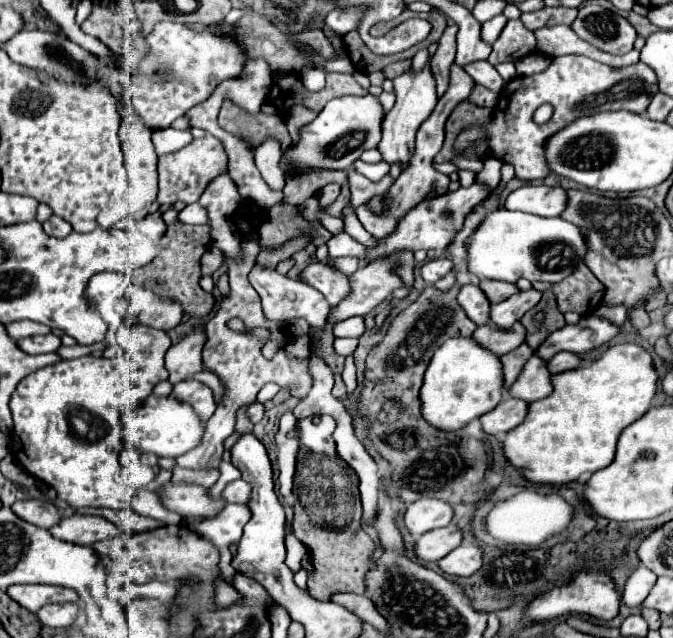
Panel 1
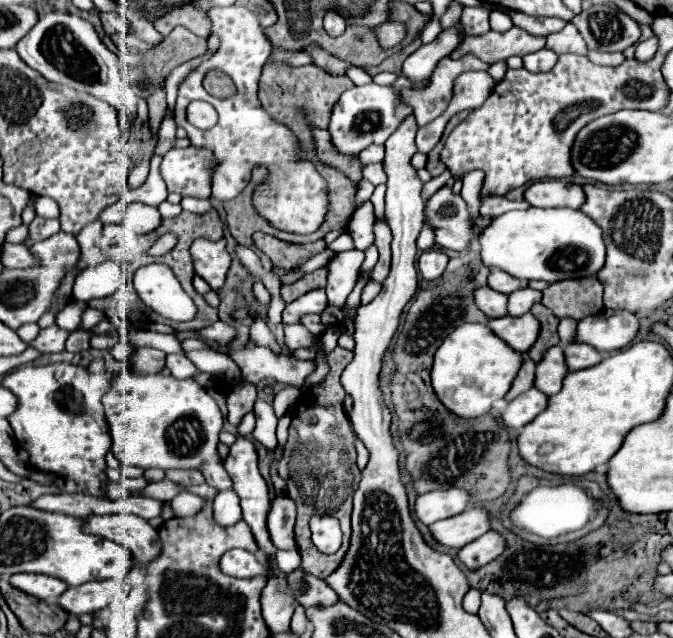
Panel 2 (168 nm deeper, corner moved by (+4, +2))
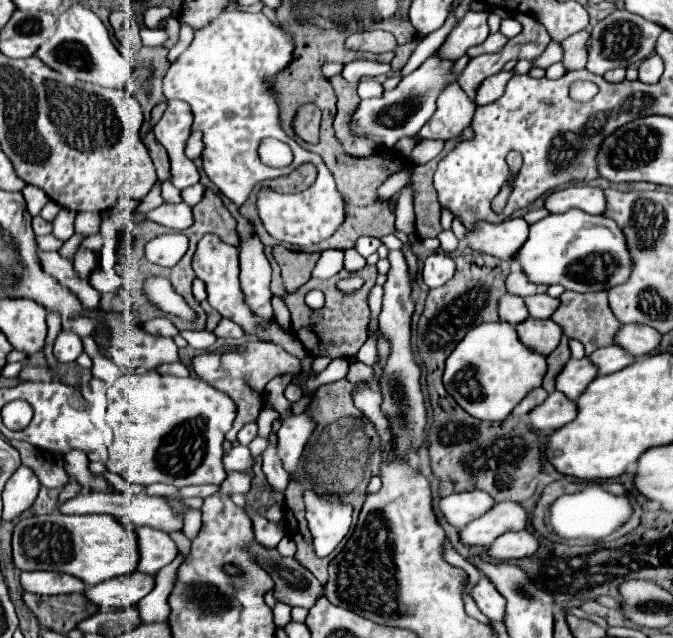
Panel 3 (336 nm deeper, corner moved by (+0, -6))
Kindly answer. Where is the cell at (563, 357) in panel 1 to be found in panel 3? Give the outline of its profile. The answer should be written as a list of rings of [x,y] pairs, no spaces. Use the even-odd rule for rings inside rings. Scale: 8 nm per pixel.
[[[617,344],[607,346],[607,348],[599,348],[589,358],[597,364],[599,374],[613,374],[613,372],[617,372],[617,370],[621,370],[633,362],[633,356]]]

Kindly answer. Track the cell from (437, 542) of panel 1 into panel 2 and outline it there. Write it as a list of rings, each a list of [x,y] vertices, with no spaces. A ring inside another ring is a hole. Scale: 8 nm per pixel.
[[[471,506],[457,516],[431,524],[429,530],[435,542],[459,550],[489,530],[489,516],[485,508]]]

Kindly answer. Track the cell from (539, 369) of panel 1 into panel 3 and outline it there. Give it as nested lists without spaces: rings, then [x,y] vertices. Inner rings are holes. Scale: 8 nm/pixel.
[[[587,356],[581,360],[571,358],[557,376],[557,390],[565,392],[565,396],[569,396],[571,400],[577,400],[597,374],[597,366]]]

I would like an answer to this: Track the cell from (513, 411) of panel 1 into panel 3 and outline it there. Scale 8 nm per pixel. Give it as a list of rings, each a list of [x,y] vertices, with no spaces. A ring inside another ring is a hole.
[[[553,392],[547,396],[543,404],[533,408],[529,420],[535,430],[559,430],[561,426],[569,424],[577,416],[577,402],[569,400],[563,392]]]

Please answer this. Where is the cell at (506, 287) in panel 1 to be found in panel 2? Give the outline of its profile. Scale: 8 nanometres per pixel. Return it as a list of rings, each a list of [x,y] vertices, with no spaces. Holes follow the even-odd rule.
[[[493,270],[487,278],[487,286],[493,288],[495,292],[501,292],[501,294],[509,294],[509,292],[515,292],[519,288],[523,288],[523,282],[509,276],[507,272],[499,272],[499,270]]]

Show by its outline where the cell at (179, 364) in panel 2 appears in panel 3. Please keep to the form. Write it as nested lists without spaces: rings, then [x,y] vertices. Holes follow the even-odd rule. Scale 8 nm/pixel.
[[[173,362],[173,364],[161,364],[157,366],[159,374],[173,374],[173,376],[189,376],[189,368],[181,362]]]

